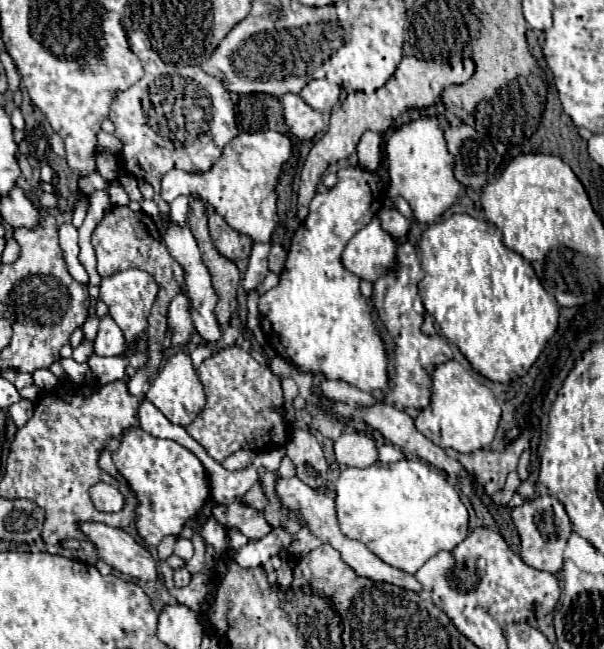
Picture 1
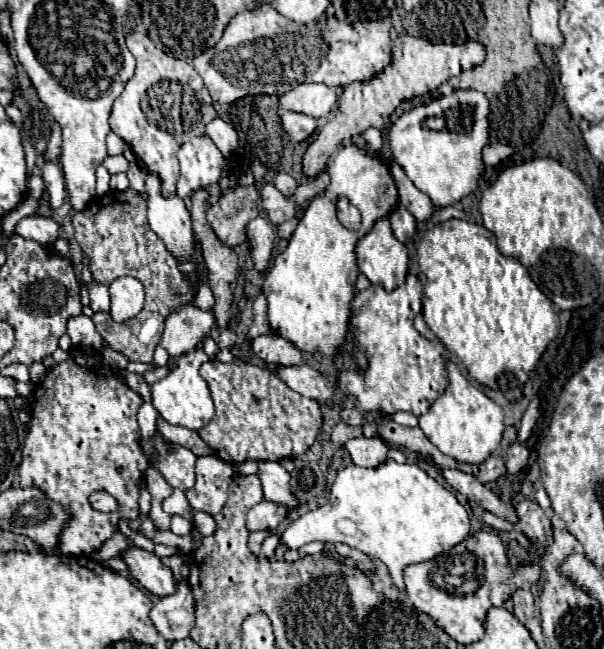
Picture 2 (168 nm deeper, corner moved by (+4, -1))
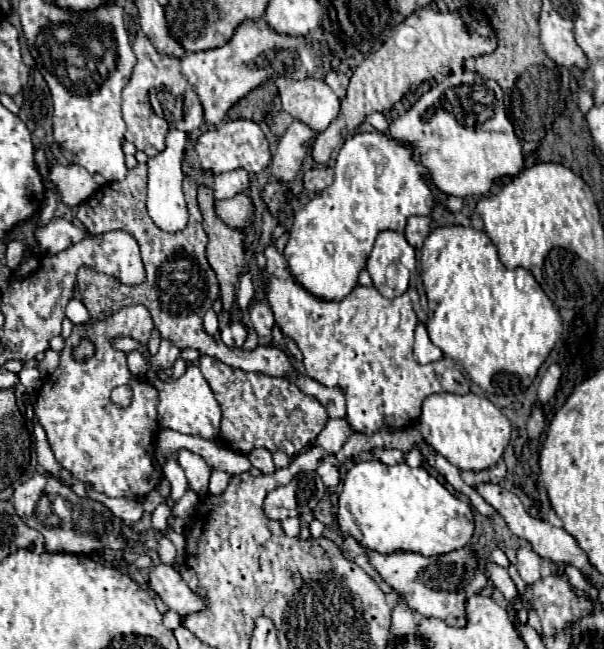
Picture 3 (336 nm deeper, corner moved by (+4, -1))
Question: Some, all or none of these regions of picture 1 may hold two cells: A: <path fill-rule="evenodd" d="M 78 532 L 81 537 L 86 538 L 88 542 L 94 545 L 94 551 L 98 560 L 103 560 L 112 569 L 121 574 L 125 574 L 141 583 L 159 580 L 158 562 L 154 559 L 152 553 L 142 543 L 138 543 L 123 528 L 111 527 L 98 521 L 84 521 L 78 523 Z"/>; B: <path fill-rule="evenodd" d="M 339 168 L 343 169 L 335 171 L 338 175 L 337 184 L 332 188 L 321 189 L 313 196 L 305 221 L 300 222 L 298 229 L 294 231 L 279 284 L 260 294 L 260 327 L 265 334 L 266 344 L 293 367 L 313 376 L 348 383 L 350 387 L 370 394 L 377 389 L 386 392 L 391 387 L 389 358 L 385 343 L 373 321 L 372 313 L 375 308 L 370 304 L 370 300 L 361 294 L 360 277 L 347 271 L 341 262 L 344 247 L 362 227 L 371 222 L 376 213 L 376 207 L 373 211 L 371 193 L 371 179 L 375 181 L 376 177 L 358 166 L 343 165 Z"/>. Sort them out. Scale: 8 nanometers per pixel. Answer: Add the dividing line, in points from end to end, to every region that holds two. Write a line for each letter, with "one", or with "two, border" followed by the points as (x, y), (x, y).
A: one
B: one

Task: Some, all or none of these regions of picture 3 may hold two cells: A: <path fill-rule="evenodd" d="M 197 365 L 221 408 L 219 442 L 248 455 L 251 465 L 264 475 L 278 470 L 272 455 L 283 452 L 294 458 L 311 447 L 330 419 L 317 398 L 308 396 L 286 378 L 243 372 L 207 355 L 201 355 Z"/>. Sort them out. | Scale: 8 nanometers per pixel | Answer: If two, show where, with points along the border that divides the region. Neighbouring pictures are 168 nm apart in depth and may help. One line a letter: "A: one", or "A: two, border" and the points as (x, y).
A: two, border (272, 454), (264, 447), (261, 447), (253, 449), (248, 455)

